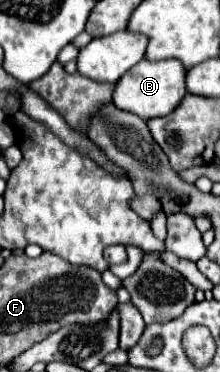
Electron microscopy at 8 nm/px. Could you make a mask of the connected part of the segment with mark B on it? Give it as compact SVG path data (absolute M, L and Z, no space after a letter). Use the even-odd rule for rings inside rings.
M143 59L139 65L131 67L129 73L125 73L119 79L115 95L113 95L113 103L115 103L115 107L119 107L123 111L131 111L131 113L143 117L145 121L153 119L153 117L165 117L187 95L185 75L187 75L187 69L183 69L181 61L175 61L175 59L147 61L147 59Z

